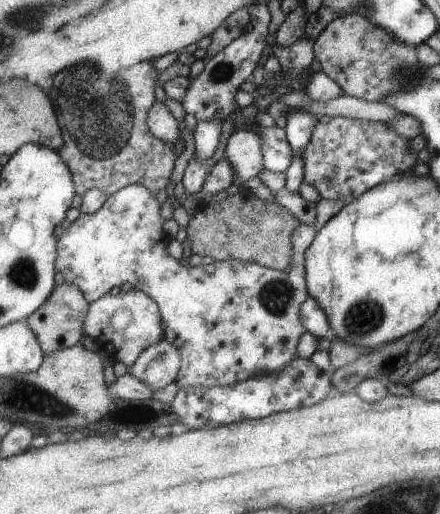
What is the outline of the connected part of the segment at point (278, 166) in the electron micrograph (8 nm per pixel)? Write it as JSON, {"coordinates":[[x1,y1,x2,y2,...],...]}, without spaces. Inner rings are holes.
{"coordinates":[[258,125,255,127,255,134,262,145,263,167,272,172,283,172,293,158,293,149,288,143,285,129,277,125,271,128]]}

